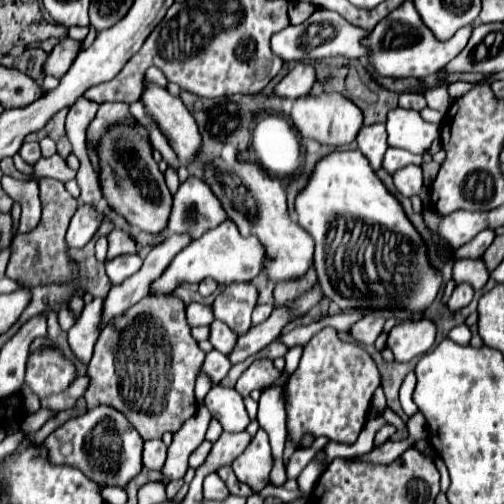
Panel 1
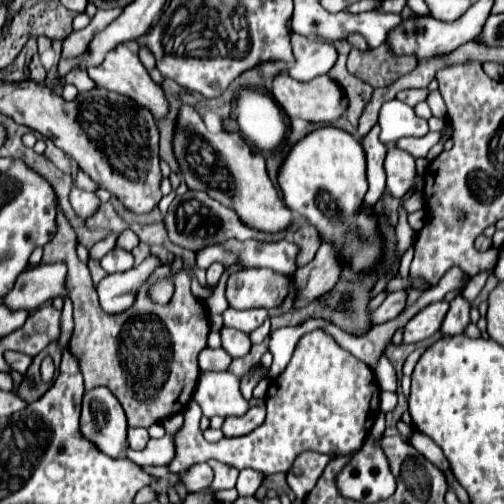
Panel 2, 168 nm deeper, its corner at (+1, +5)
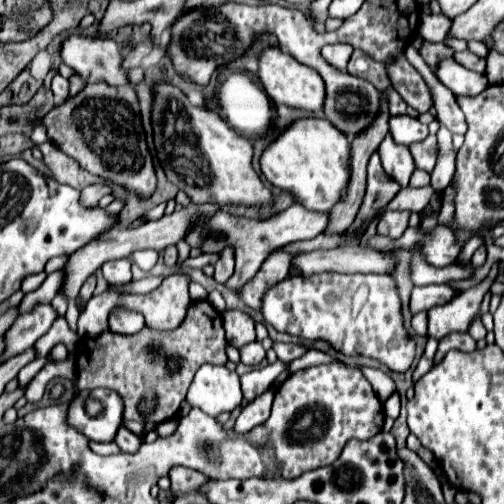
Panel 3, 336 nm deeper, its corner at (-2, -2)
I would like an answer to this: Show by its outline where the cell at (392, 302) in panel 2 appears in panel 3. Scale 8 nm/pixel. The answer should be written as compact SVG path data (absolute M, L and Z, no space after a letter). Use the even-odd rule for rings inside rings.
M430 284L430 286L416 286L410 298L410 310L416 314L420 310L430 310L438 304L450 302L458 294L456 288L450 284Z

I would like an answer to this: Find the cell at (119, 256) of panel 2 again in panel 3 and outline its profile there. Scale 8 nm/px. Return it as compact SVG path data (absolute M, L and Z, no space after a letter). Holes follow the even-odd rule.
M122 258L122 260L112 260L112 262L104 264L102 266L102 274L104 274L108 284L126 284L126 282L132 280L130 260Z

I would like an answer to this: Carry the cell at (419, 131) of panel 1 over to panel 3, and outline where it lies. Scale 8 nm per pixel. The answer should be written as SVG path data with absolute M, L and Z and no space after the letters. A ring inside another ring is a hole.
M392 116L390 118L390 132L398 144L412 144L420 142L428 136L428 126L422 124L418 118L410 116Z

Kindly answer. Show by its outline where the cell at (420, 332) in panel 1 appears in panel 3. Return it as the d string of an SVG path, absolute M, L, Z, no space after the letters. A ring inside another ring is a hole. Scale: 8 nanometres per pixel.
M495 263L480 284L460 292L448 304L428 310L428 336L440 340L452 332L468 332L470 324L480 316L480 302L486 290L494 284L498 268L499 263Z

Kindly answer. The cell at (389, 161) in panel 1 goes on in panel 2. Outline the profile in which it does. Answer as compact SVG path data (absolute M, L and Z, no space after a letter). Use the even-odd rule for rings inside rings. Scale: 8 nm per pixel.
M431 131L431 133L427 133L425 137L417 137L417 139L413 139L413 137L405 137L405 139L399 139L395 145L399 147L399 149L405 149L409 155L413 155L413 157L425 157L427 153L429 153L429 149L433 147L433 145L437 145L441 141L441 133L439 131Z

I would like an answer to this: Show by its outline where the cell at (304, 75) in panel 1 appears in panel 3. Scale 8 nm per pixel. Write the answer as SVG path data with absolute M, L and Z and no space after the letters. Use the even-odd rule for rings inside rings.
M338 42L338 44L328 44L328 46L322 50L322 54L324 54L324 58L326 58L332 66L336 66L336 68L340 68L340 70L346 70L346 64L348 64L350 54L352 54L352 46L350 46L350 44L342 44L342 42Z

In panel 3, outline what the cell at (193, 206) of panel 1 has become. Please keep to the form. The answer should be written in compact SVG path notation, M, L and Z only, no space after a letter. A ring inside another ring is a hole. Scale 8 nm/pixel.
M294 204L288 210L276 214L272 218L268 218L268 220L248 220L248 218L236 220L234 216L228 216L224 212L218 212L212 220L196 224L188 232L186 242L192 248L198 246L198 248L202 248L206 252L218 252L218 250L222 250L226 246L234 246L234 250L236 250L236 272L234 272L234 276L224 286L236 292L250 278L256 276L256 272L260 270L262 262L274 250L278 250L282 246L288 246L292 242L298 242L298 240L316 238L318 234L322 234L328 228L328 222L330 222L330 212L312 212L312 210L306 210L302 204Z

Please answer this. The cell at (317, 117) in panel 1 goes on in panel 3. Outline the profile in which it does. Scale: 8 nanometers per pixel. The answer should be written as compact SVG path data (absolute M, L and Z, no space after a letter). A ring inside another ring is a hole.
M276 46L266 48L260 56L258 56L258 78L262 82L264 92L274 100L274 102L282 102L290 108L300 108L306 112L318 112L322 110L324 104L324 82L320 78L320 74L304 64L300 64L294 56L282 52Z

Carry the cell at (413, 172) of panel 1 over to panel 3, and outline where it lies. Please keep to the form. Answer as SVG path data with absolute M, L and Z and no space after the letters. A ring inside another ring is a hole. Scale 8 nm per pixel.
M386 134L386 138L382 140L382 144L378 148L378 154L380 154L382 166L388 172L388 176L392 176L402 188L406 188L412 172L416 170L408 146L396 144L392 140L392 134Z

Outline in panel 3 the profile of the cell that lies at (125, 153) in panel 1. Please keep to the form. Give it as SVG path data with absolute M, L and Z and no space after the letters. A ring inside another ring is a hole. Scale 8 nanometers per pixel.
M88 84L84 92L52 108L40 122L46 124L48 138L62 152L76 158L82 168L88 168L88 172L98 174L108 182L118 182L134 190L140 198L152 196L156 174L140 124L138 98L130 86Z

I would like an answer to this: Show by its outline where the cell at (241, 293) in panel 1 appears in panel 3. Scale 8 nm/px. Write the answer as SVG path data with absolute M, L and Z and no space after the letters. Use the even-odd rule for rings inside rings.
M336 274L284 278L262 300L262 314L278 332L314 342L324 340L344 356L368 356L392 372L406 372L416 354L416 342L404 328L402 302L392 276Z

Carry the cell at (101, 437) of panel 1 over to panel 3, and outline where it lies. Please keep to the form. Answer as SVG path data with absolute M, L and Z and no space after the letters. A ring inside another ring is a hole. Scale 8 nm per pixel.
M108 388L80 390L68 406L68 424L94 442L112 442L122 426L122 398Z

